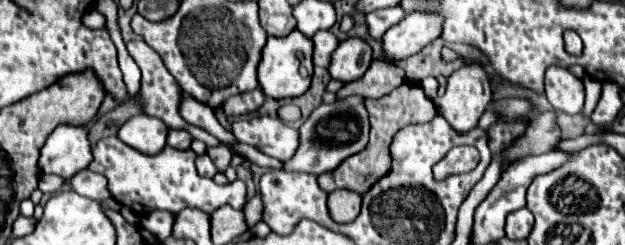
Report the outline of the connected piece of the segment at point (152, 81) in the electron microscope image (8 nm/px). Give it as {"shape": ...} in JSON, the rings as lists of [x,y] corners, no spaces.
{"shape":[[[143,40],[139,42],[127,42],[127,52],[131,54],[131,58],[137,62],[139,70],[143,72],[143,78],[141,78],[141,88],[139,88],[139,98],[141,98],[141,110],[143,114],[149,114],[149,116],[157,116],[159,120],[163,120],[169,128],[183,128],[187,130],[195,140],[201,140],[205,146],[217,146],[217,138],[203,132],[201,128],[197,126],[191,126],[187,124],[181,116],[179,116],[179,84],[175,82],[175,78],[167,72],[163,60],[159,58],[159,54],[155,50],[151,50]]]}

